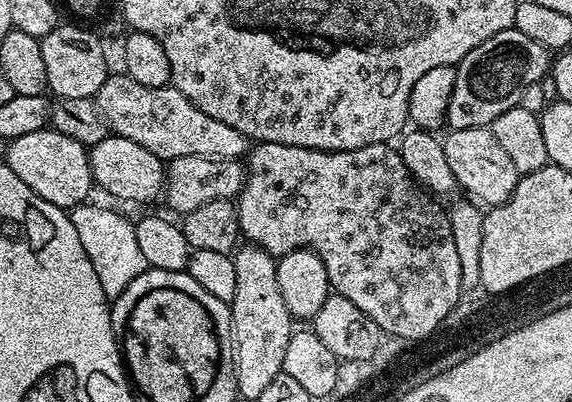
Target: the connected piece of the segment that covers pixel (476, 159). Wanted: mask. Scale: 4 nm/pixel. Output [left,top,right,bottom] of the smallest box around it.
[441,127,519,206]

